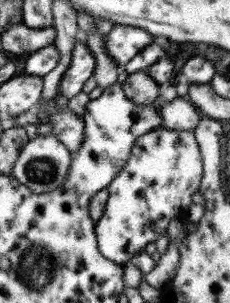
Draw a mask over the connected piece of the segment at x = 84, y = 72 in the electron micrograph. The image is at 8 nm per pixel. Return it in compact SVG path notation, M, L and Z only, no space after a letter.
M81 37L81 41L75 44L73 59L61 81L59 94L64 95L67 99L73 99L79 95L83 91L87 79L94 77L95 69L97 69L95 56Z

